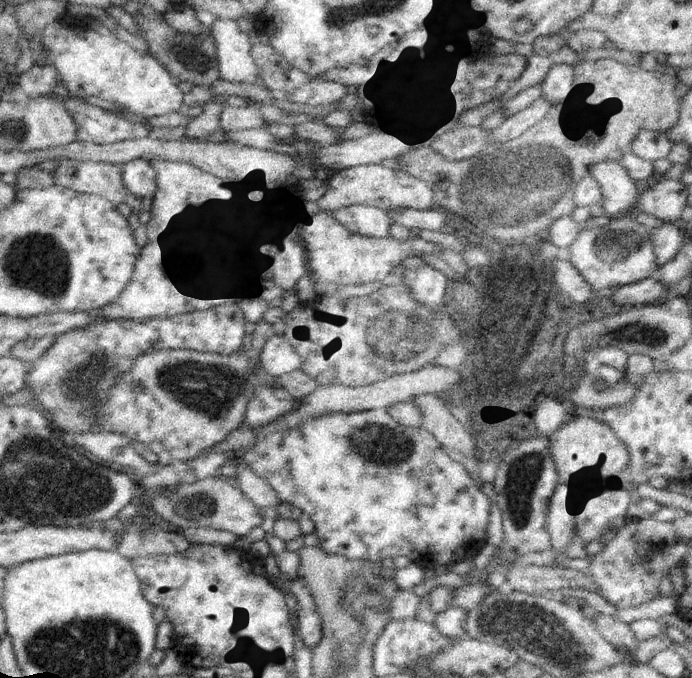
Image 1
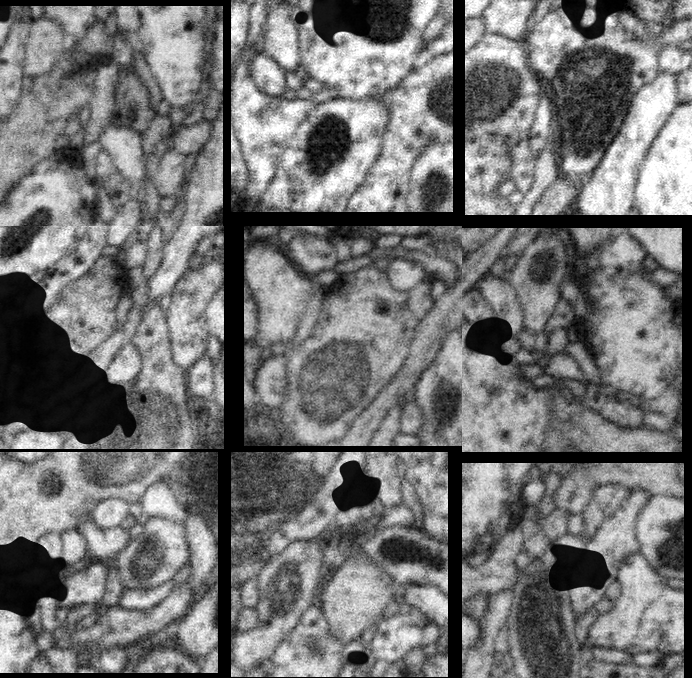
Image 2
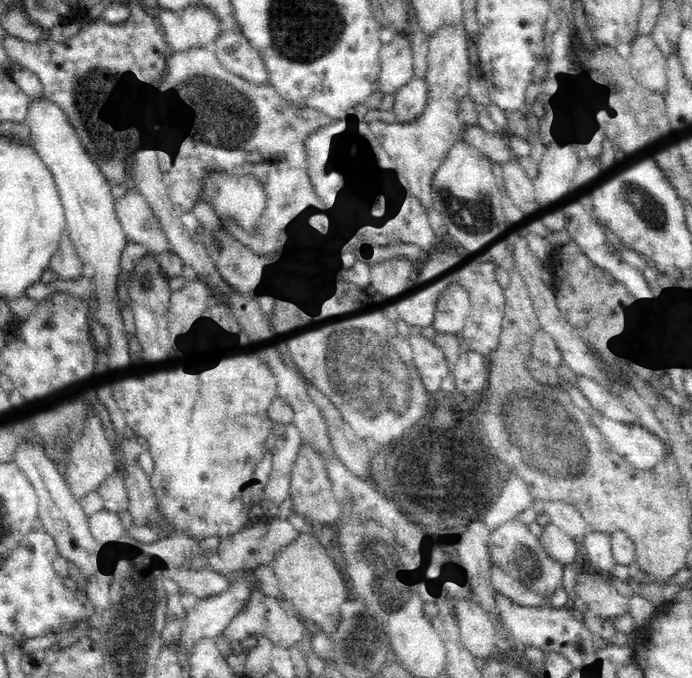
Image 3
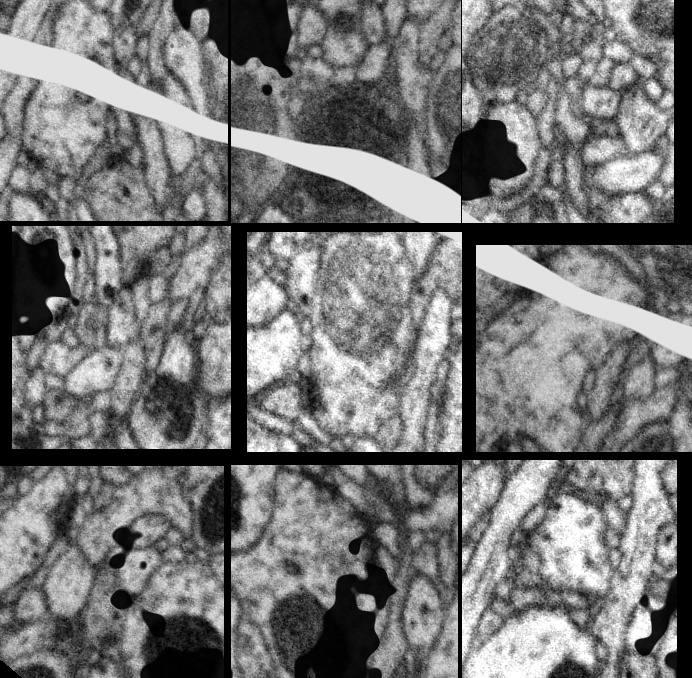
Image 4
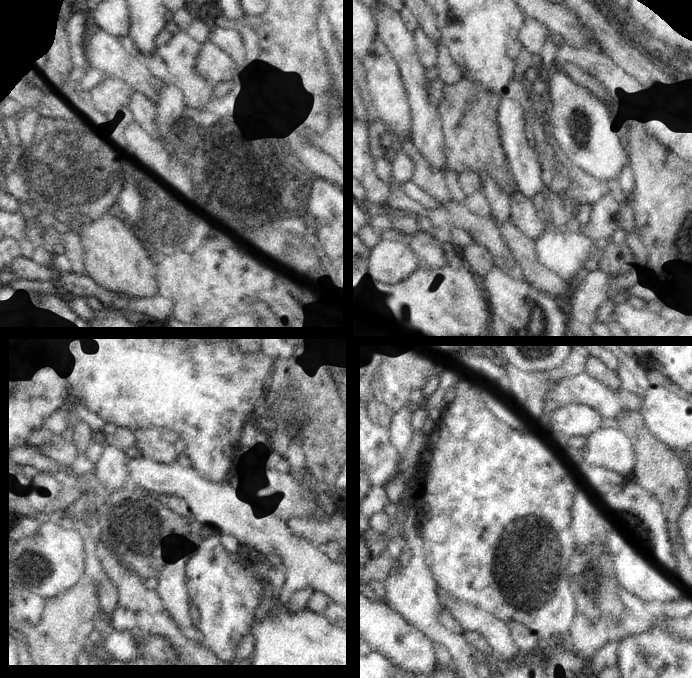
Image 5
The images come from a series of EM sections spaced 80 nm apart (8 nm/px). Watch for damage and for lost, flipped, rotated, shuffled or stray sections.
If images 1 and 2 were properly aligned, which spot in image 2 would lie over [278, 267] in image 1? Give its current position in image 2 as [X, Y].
[314, 244]

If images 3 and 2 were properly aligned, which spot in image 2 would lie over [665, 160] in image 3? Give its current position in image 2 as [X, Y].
[9, 188]

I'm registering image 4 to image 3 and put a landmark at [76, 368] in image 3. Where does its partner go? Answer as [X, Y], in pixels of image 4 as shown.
[550, 532]

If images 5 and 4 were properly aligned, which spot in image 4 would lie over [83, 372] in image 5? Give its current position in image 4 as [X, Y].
[634, 268]

